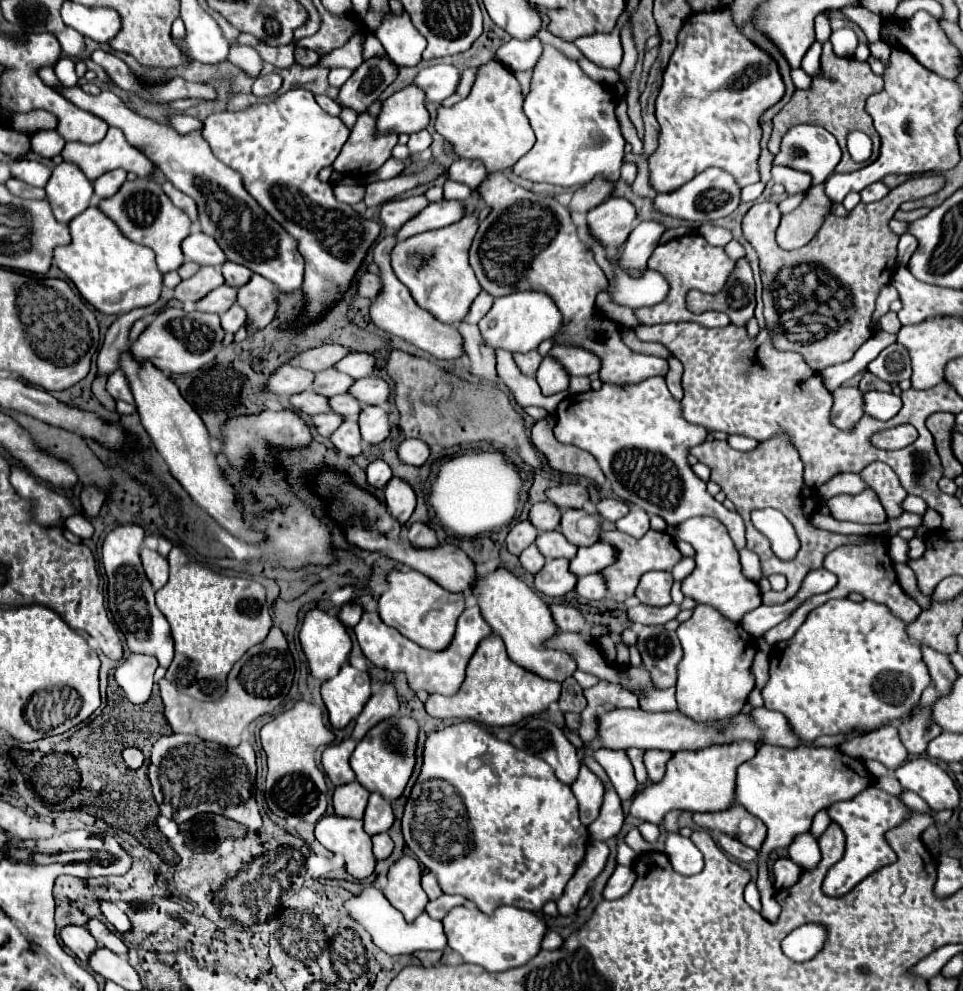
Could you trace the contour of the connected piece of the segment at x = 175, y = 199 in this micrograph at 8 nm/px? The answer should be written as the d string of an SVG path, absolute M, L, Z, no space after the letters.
M168 180L162 182L162 190L172 200L174 206L178 206L180 210L184 210L190 216L190 220L196 222L196 206L194 206L194 200L190 200L186 194L182 194L180 190L176 190Z

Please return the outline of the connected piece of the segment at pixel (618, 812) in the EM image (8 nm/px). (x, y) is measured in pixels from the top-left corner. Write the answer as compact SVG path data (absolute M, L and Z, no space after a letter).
M588 754L586 756L586 766L602 780L604 784L604 802L602 802L602 808L600 808L600 816L588 826L588 832L592 838L596 840L608 840L612 836L616 836L624 824L624 812L622 812L622 806L620 806L620 798L612 786L612 782L608 780L606 772L596 764L596 760Z

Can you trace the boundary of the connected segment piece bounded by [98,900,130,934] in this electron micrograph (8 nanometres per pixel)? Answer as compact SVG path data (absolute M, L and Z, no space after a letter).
M98 900L98 902L100 902L100 910L102 910L102 914L106 916L106 920L108 920L120 934L124 934L124 932L130 930L130 920L128 920L126 912L124 912L120 906L116 906L114 902L108 902L108 900Z

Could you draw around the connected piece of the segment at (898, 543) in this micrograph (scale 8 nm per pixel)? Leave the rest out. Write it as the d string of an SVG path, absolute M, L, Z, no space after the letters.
M900 536L890 538L890 550L888 550L888 554L890 554L892 562L908 562L910 560L908 558L908 550L910 550L908 540L902 540Z

